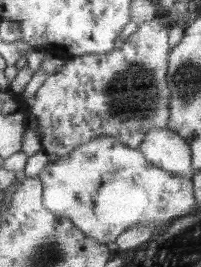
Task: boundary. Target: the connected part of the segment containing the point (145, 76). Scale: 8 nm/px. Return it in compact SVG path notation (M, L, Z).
M157 16L139 24L134 33L119 42L119 48L107 54L70 58L39 89L31 112L38 119L43 151L51 159L69 156L78 146L103 134L140 150L152 128L169 128L170 48L169 30Z

